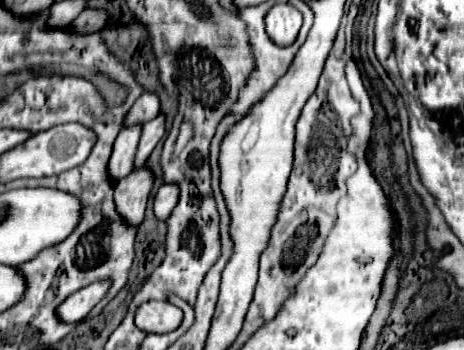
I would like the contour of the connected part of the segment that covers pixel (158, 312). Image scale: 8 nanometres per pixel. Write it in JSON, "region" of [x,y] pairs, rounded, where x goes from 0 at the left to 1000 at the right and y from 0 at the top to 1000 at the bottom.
{"region":[[[321,857],[295,874],[291,886],[291,931],[308,949],[356,954],[390,926],[390,886],[356,857]]]}

